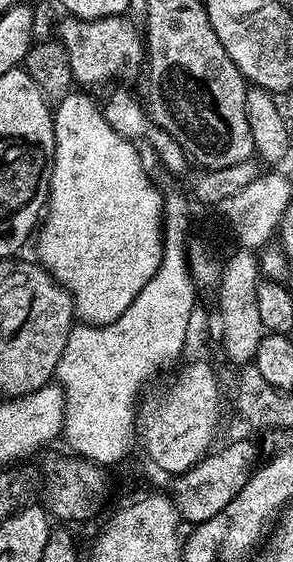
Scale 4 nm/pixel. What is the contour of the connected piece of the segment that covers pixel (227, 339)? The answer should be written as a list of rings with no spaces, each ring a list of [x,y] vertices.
[[[241,247],[236,251],[223,262],[224,270],[220,276],[218,294],[220,293],[220,321],[224,324],[224,353],[236,367],[243,367],[255,358],[258,343],[264,338],[266,330],[262,318],[258,316],[256,289],[260,286],[262,276],[257,254]]]

